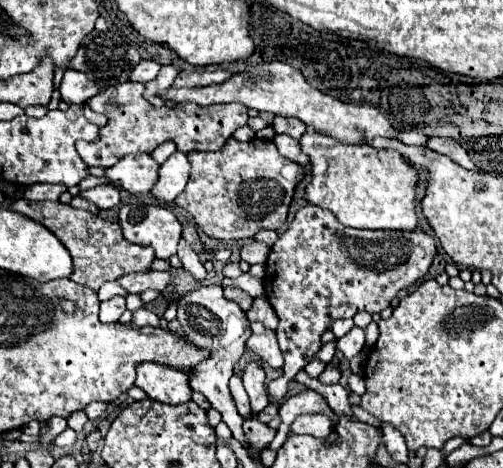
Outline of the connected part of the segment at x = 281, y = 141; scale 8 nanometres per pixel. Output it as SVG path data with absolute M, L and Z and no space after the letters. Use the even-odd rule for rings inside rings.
M276 135L274 137L274 143L276 143L276 147L278 147L278 151L282 155L286 155L288 159L300 163L302 167L306 167L310 163L310 157L306 153L302 153L298 139L292 139L290 135Z

